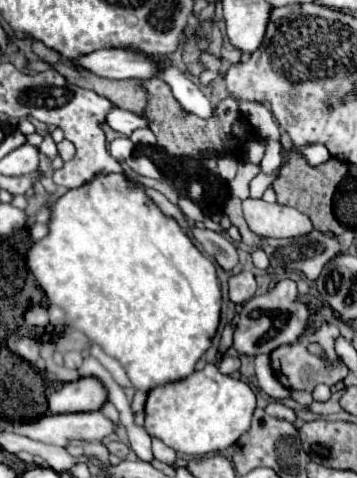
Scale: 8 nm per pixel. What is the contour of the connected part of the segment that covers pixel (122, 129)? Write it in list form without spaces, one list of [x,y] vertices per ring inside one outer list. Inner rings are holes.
[[[111,108],[111,112],[105,116],[105,124],[109,124],[113,130],[117,130],[123,136],[129,136],[135,128],[139,126],[147,126],[149,122],[141,116],[135,116],[127,110],[119,110],[119,108]]]

